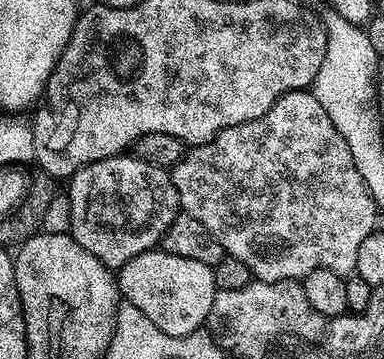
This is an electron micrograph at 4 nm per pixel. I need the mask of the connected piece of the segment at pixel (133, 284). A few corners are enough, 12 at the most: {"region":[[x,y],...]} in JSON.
{"region":[[160,247],[135,255],[120,296],[159,331],[186,337],[209,320],[212,265]]}

